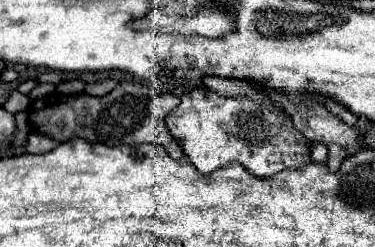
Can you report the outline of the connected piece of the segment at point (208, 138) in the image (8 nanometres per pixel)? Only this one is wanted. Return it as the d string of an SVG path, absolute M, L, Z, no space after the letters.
M194 88L186 92L180 106L168 114L166 126L202 174L220 170L236 160L250 174L270 178L282 170L296 170L310 162L310 142L296 132L292 118L284 112L274 114L262 110L258 102L250 98L222 98L208 88Z

